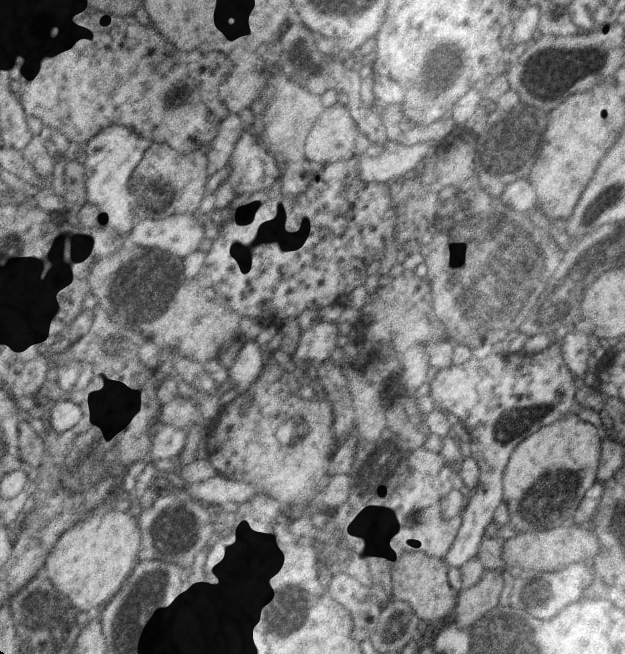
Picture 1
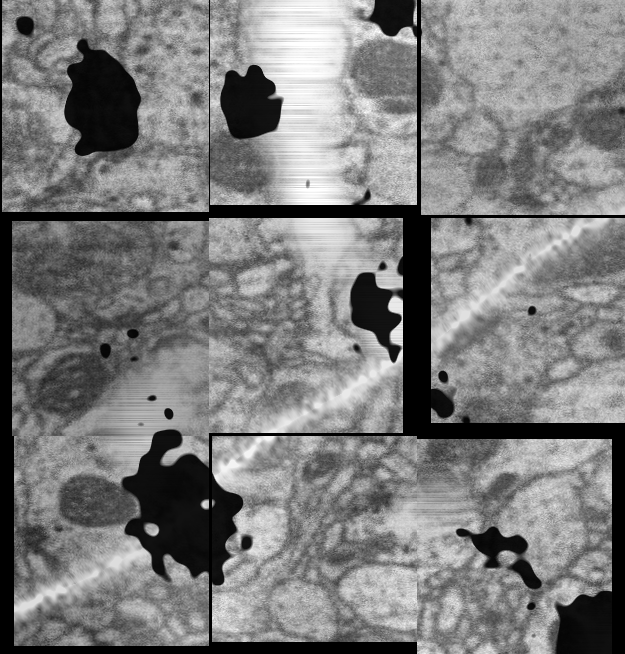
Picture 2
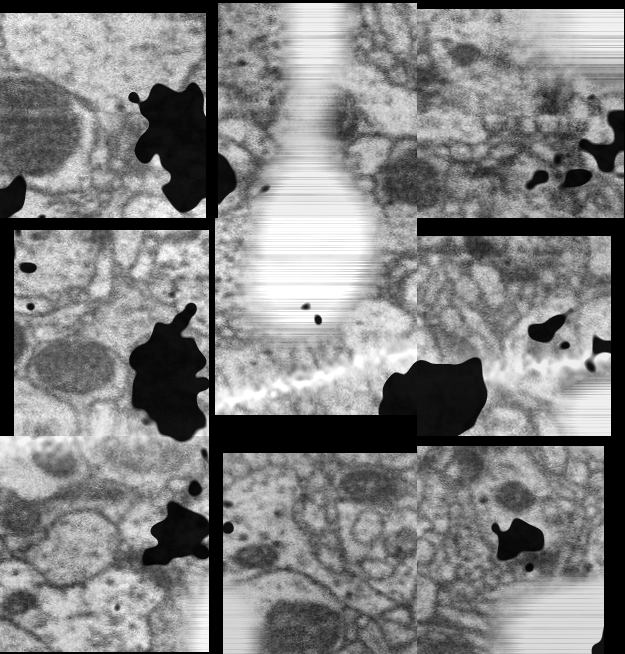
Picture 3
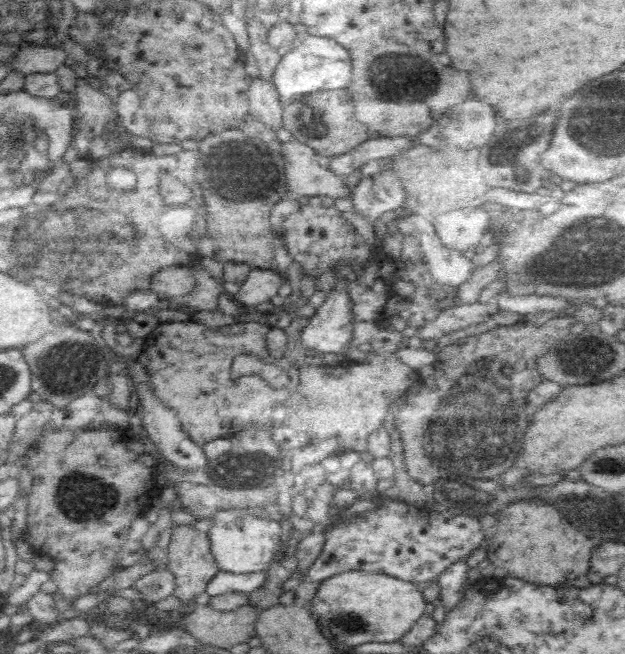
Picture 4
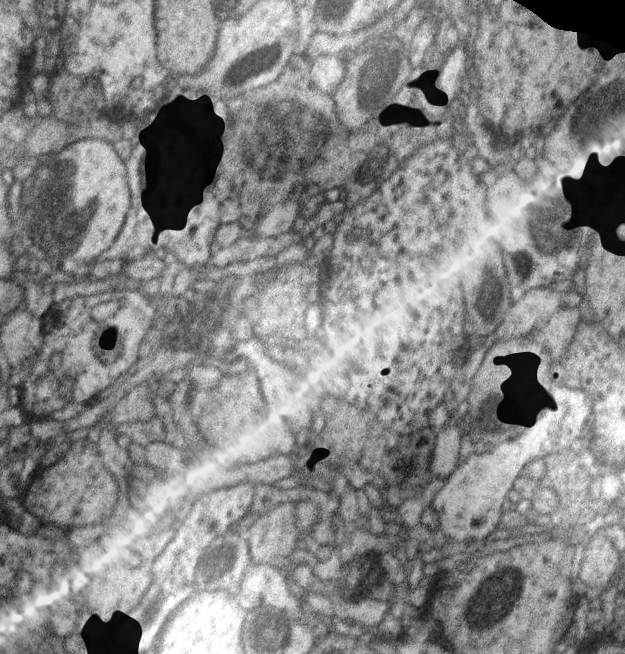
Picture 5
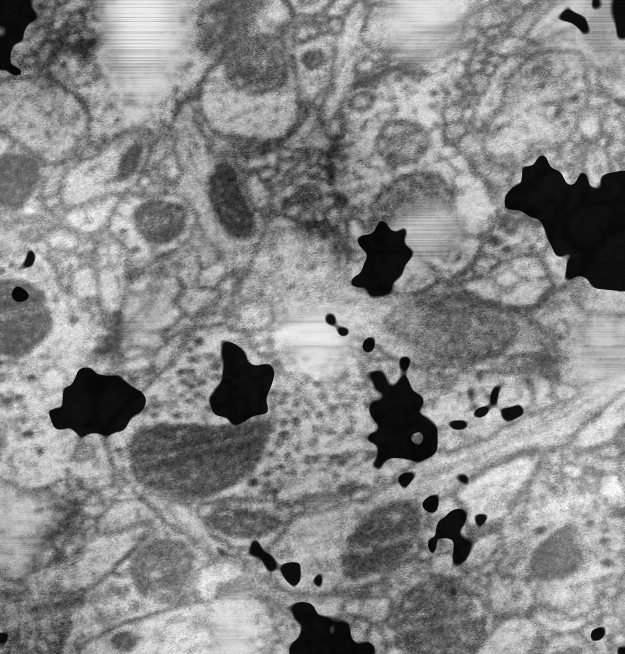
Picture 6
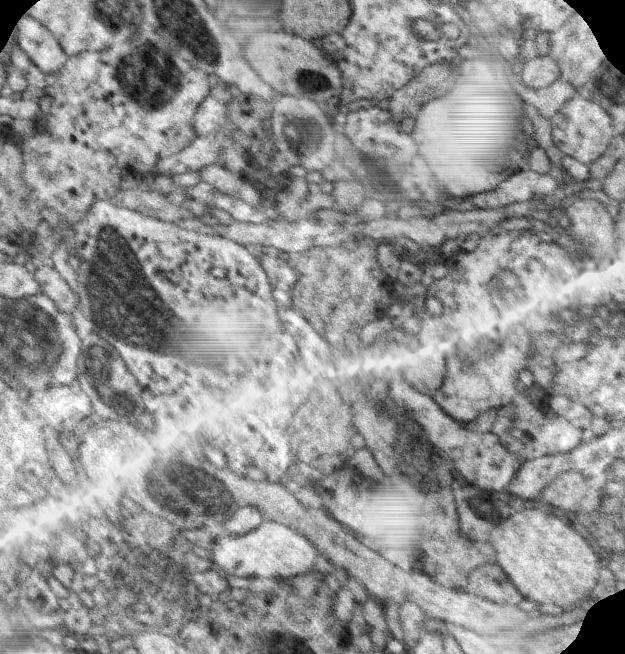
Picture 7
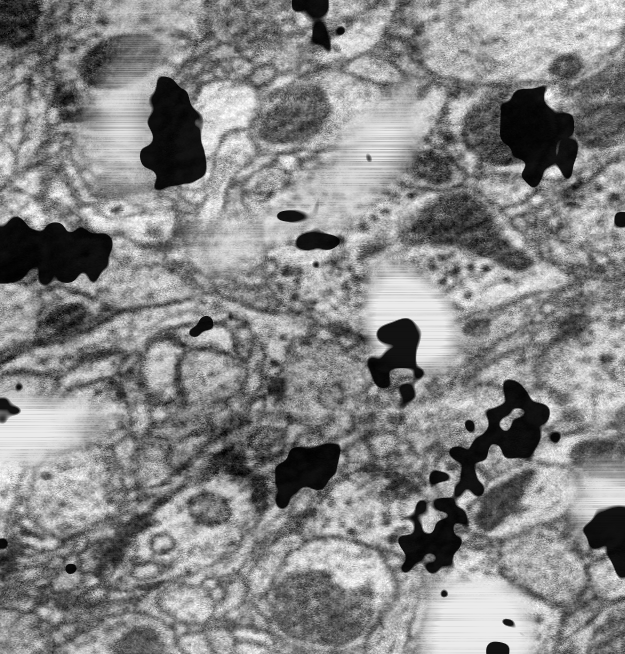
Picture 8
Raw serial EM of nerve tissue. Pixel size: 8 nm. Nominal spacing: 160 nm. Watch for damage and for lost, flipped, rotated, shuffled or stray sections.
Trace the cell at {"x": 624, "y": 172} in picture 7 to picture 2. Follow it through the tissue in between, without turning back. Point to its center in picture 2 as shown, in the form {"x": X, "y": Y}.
{"x": 244, "y": 611}

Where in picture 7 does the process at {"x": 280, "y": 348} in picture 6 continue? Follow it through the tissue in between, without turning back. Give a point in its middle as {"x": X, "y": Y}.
{"x": 312, "y": 347}

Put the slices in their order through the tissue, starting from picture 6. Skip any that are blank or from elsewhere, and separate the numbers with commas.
6, 7, 8, 5, 3, 1, 4, 2

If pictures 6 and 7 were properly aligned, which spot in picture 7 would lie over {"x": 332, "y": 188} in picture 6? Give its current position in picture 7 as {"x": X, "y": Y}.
{"x": 429, "y": 271}

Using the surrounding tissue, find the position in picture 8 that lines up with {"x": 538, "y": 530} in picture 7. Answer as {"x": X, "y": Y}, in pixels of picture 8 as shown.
{"x": 13, "y": 330}

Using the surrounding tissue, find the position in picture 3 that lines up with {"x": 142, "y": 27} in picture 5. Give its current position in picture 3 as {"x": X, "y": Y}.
{"x": 86, "y": 595}

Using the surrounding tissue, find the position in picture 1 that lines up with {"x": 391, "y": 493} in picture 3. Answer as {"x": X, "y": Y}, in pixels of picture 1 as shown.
{"x": 374, "y": 481}

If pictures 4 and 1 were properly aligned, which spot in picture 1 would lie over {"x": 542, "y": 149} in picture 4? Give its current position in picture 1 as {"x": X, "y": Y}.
{"x": 326, "y": 37}

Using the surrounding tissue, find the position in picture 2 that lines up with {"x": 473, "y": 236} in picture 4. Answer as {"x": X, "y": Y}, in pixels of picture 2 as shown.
{"x": 478, "y": 228}

